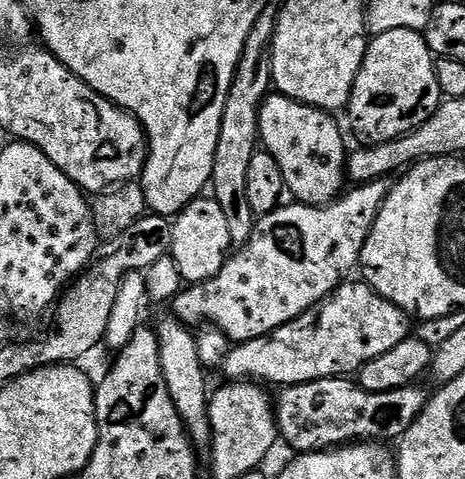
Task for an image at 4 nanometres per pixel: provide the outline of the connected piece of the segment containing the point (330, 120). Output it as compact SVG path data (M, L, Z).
M281 94L266 97L258 110L258 138L261 147L276 158L284 174L286 192L297 203L321 206L339 199L342 183L347 183L348 147L333 115L321 108L309 108Z

